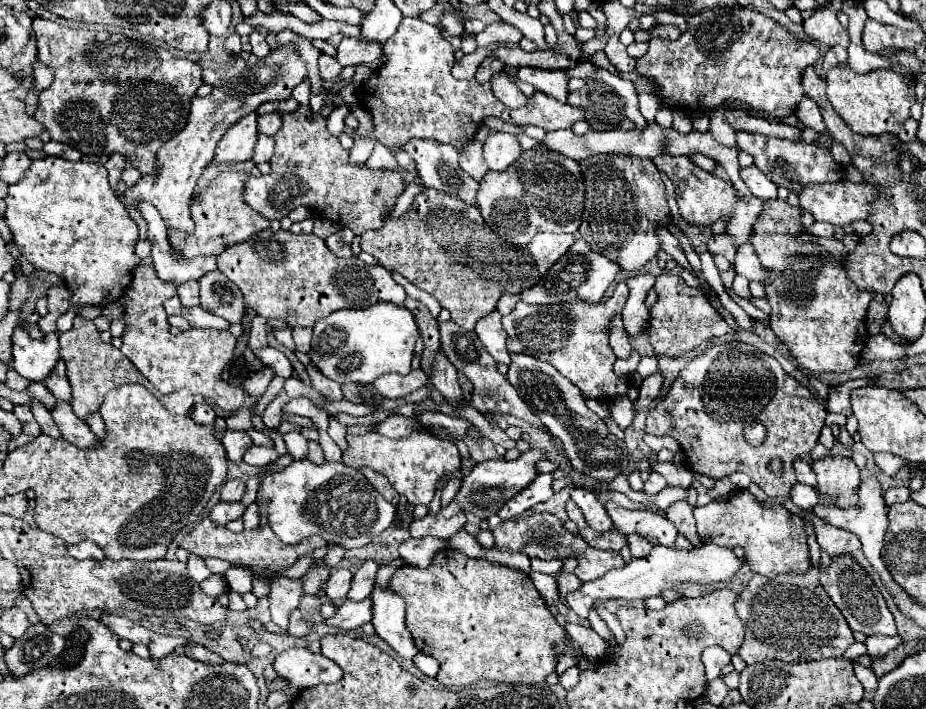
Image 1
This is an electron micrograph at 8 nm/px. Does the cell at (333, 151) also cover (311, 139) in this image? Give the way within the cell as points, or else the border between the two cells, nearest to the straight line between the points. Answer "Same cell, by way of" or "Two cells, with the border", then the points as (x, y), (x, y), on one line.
Same cell, by way of (320, 148)

